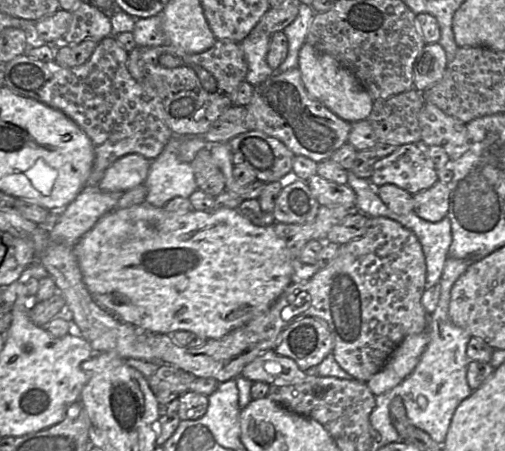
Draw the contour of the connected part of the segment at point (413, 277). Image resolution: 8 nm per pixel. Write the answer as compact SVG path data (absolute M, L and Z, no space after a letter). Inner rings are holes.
M368 217L365 233L340 245L335 258L309 280L291 282L263 313L219 339L208 339L200 347L179 346L168 334L147 333L147 344L163 364L191 373L195 377L213 378L219 383L241 376L243 368L262 353L274 350L281 332L304 317L324 321L334 338L332 354L339 366L354 379L366 383L384 366L395 348L409 335L427 329L429 316L421 304L425 291L426 263L417 236L400 223L385 217Z

